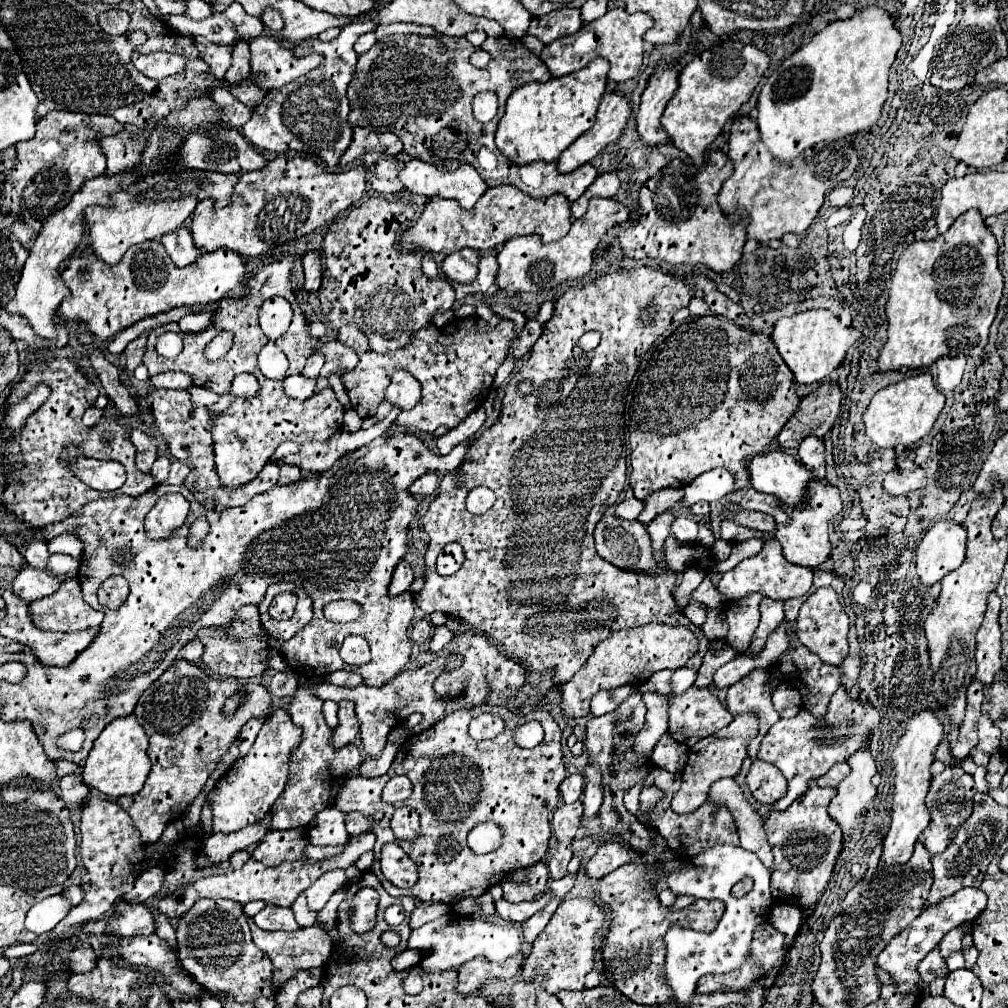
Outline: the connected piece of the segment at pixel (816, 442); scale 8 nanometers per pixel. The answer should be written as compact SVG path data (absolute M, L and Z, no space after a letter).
M816 436L804 438L802 444L798 446L798 458L818 480L824 480L824 476L826 476L826 472L824 472L824 444L820 438L816 438Z

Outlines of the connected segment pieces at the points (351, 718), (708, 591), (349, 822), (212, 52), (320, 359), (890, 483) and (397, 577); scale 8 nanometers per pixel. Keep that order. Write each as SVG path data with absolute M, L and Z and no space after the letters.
M346 700L338 702L338 726L332 730L332 746L338 748L352 743L359 728L359 722L354 714L354 704Z
M706 576L706 578L702 580L702 584L690 594L690 602L700 602L700 604L704 604L706 608L720 608L724 600L722 600L722 594L718 594L716 586L712 584L710 576Z
M350 812L350 814L346 816L346 830L348 830L350 836L354 836L354 834L362 834L362 832L368 832L372 820L374 820L374 818L366 818L366 816L360 814L360 812Z
M194 36L194 46L198 46L198 56L210 66L210 74L214 74L216 80L224 80L224 74L230 66L230 50L234 50L234 44L218 46L214 42L208 42L202 36Z
M314 352L314 354L306 360L306 366L304 366L304 370L302 370L302 376L306 376L306 378L318 378L322 366L324 366L324 356L318 354L318 352Z
M902 460L884 478L884 490L892 496L910 494L926 486L926 472L912 460Z
M402 560L398 566L396 566L396 572L394 572L394 576L392 576L392 584L390 584L390 596L394 594L402 594L404 590L408 590L408 586L412 584L412 580L414 580L414 572L412 572L412 566L406 562L406 560Z

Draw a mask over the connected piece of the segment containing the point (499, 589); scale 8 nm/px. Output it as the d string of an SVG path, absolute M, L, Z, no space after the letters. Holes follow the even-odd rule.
M648 266L606 274L584 288L564 292L556 300L554 314L544 326L542 336L532 346L528 360L524 360L516 374L510 376L502 398L500 418L470 442L462 466L442 476L438 496L422 516L422 528L430 542L426 550L426 584L414 600L424 614L440 610L446 616L454 616L462 620L466 628L484 634L494 644L502 644L510 658L522 662L530 683L518 694L506 698L506 708L512 712L518 712L524 706L532 690L544 698L550 688L562 686L570 680L588 660L598 642L626 626L642 626L648 622L686 626L696 634L700 644L696 666L688 668L698 670L702 664L708 638L684 616L682 610L678 610L674 602L672 590L678 574L674 570L656 574L620 570L598 556L592 538L594 526L606 508L618 502L626 482L624 404L616 398L626 394L640 364L640 354L644 354L670 326L672 314L688 306L690 298L690 288L682 278L660 270L648 270ZM646 312L650 312L650 320L642 318ZM586 330L598 330L602 334L600 344L590 352L578 348L578 338ZM524 378L534 384L534 390L528 396L516 394L516 384ZM478 486L491 488L496 494L496 502L488 512L476 516L466 510L466 497ZM450 542L458 542L464 548L466 560L456 574L440 576L436 572L436 556ZM548 668L554 668L556 676L552 680L542 680L538 674Z

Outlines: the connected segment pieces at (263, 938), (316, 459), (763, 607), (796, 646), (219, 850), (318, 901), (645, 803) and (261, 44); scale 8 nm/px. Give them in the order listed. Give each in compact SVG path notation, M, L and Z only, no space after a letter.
M250 920L250 930L252 930L252 940L254 944L264 950L268 954L268 958L274 964L274 976L272 976L272 986L280 988L284 982L288 982L290 978L294 978L294 974L298 974L300 970L310 970L316 966L324 966L326 960L330 958L332 952L332 940L328 938L328 934L316 926L312 928L300 928L294 934L284 934L284 932L266 932L260 930L252 920Z
M392 408L392 412L382 422L374 424L368 430L358 430L356 434L350 434L346 430L338 430L338 434L330 436L326 442L304 442L300 446L300 452L284 456L282 462L294 464L294 466L298 466L302 470L310 470L310 472L324 472L340 456L354 452L356 448L360 448L360 446L372 442L374 438L382 436L386 432L386 428L396 420L398 414L400 414L400 410Z
M764 598L760 602L760 626L754 632L752 644L750 644L750 654L756 654L764 648L764 642L768 638L768 634L784 620L784 602L782 600L770 600Z
M850 628L848 632L848 644L850 644L850 654L846 656L846 660L840 666L830 666L820 662L820 658L812 652L808 652L808 648L804 648L796 638L792 638L792 650L788 654L784 654L780 658L780 670L786 674L786 680L794 680L794 686L802 692L802 700L808 712L812 712L814 716L824 716L826 714L826 704L830 702L830 696L836 692L836 688L842 684L848 690L856 684L856 678L860 674L860 646L856 640L856 630Z
M254 824L247 826L246 830L230 834L210 834L204 840L204 854L210 862L218 864L224 862L237 851L245 850L248 846L256 844L267 832L266 824Z
M330 870L322 874L308 890L306 890L306 900L310 910L322 910L330 896L346 882L346 874L338 870Z
M656 786L644 788L644 790L642 790L642 796L640 796L640 810L642 810L642 812L650 810L662 796L664 796L664 794L662 794Z
M258 36L250 40L250 52L254 84L264 92L282 88L324 62L324 56L316 52L298 58L292 48L272 36Z

